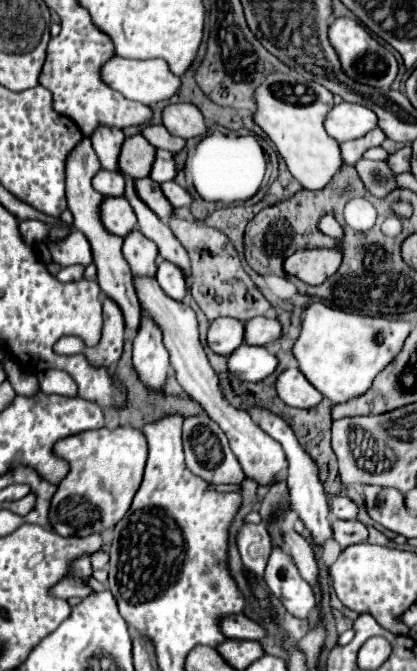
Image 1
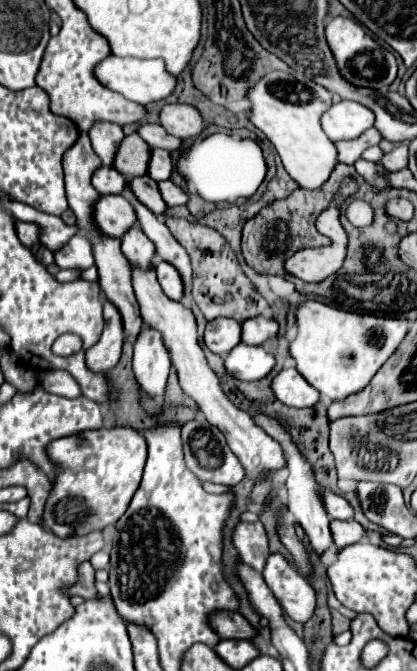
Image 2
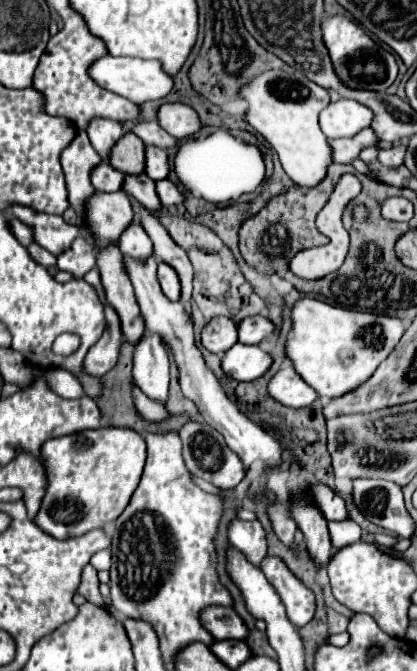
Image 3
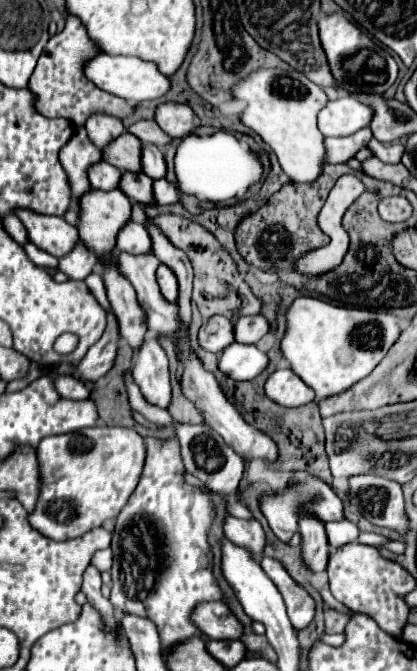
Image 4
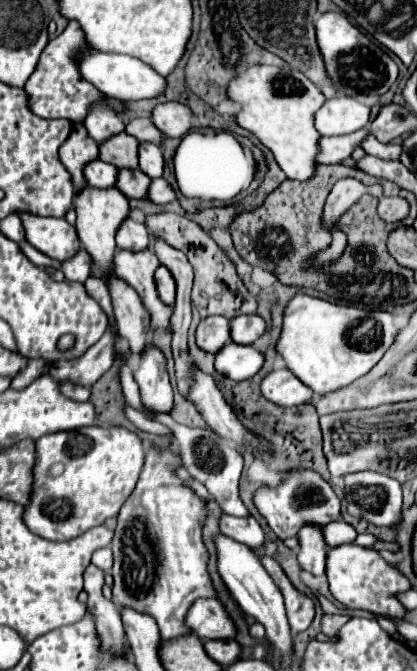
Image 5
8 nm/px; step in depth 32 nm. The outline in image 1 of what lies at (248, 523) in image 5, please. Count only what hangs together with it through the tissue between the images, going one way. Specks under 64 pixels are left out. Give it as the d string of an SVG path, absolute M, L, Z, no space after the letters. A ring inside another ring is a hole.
M244 524L238 532L236 542L238 542L244 566L252 574L262 578L270 550L272 550L272 542L270 542L266 524Z

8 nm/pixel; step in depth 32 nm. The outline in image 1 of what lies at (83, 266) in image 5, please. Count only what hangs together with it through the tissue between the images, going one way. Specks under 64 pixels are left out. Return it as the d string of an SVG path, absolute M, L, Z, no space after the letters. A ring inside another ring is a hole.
M74 230L66 240L60 244L48 244L48 250L52 254L52 260L58 262L60 266L72 266L72 264L82 264L88 266L92 262L92 252L86 236L82 236L78 230Z

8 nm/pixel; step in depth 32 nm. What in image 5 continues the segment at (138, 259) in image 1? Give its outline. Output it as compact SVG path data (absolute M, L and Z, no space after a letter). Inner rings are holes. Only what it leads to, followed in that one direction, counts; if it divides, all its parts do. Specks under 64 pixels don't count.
M126 218L116 234L116 246L118 250L124 248L130 252L142 252L144 248L150 246L150 236L146 226L134 222L132 218Z

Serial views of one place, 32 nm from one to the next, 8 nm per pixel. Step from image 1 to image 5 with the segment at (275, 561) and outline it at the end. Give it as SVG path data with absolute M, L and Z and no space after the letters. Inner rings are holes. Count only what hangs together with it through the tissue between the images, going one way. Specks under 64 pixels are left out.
M262 560L262 566L268 570L268 574L272 576L272 580L276 582L276 586L280 588L280 592L284 596L286 616L288 616L292 634L306 630L310 626L310 622L314 620L314 600L310 596L306 596L304 592L300 592L298 588L294 588L294 584L284 574L284 570L278 562L274 562L274 560L264 562Z

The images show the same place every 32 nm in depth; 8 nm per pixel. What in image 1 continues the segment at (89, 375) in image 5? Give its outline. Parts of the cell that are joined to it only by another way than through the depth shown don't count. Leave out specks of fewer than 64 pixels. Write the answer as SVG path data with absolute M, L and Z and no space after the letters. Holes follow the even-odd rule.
M104 296L104 328L102 328L102 340L98 346L88 348L86 356L92 364L100 366L104 364L106 368L114 368L116 362L120 360L122 354L122 344L124 344L124 314L120 312L120 306L114 304L108 296Z

